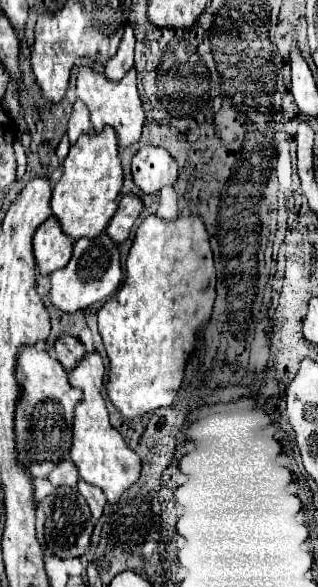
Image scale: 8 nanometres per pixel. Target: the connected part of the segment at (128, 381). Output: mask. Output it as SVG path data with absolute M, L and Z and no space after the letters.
M148 215L136 231L132 249L126 259L126 279L120 289L98 311L98 331L102 335L108 359L110 381L108 397L126 419L170 407L184 381L188 359L196 351L198 329L208 325L216 299L216 271L210 249L210 237L204 221L198 215L164 221L158 215Z

